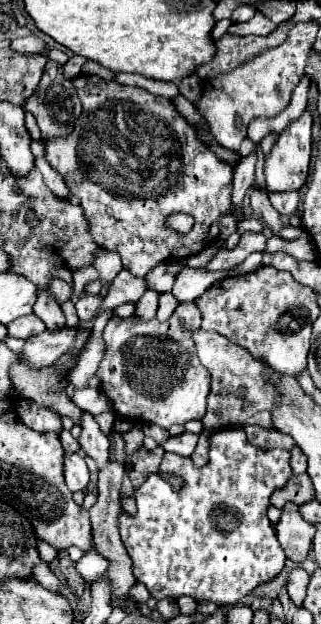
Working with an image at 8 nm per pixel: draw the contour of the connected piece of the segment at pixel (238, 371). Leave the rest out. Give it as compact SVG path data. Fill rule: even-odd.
M203 329L195 333L195 345L199 361L211 373L211 393L207 399L207 415L203 417L205 433L213 435L221 429L229 429L229 425L241 427L255 413L279 407L281 393L277 393L277 387L273 387L273 383L265 381L265 377L261 375L265 371L263 363L251 357L249 351L237 347L235 343L229 343L229 339L219 333Z

